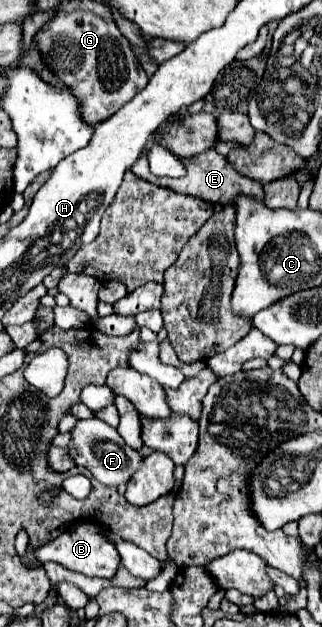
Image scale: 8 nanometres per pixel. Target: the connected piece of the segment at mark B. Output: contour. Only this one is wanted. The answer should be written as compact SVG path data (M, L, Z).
M75 524L75 526L67 528L55 540L33 550L33 556L39 562L57 562L73 572L81 572L85 576L99 576L99 578L113 578L115 568L119 566L119 554L115 550L115 546L111 542L107 542L103 536L99 536L91 524Z

